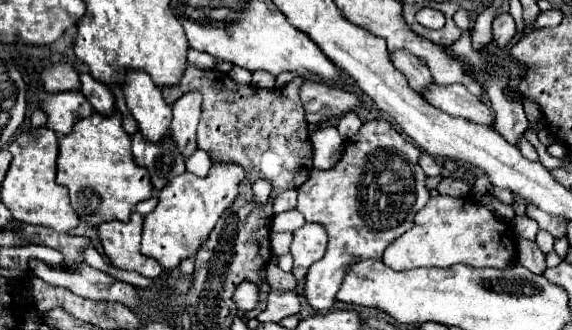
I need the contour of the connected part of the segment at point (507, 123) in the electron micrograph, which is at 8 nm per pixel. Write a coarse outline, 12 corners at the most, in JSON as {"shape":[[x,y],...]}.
{"shape":[[508,69],[494,71],[486,93],[496,113],[496,131],[516,145],[528,129],[520,103],[504,93]]}

